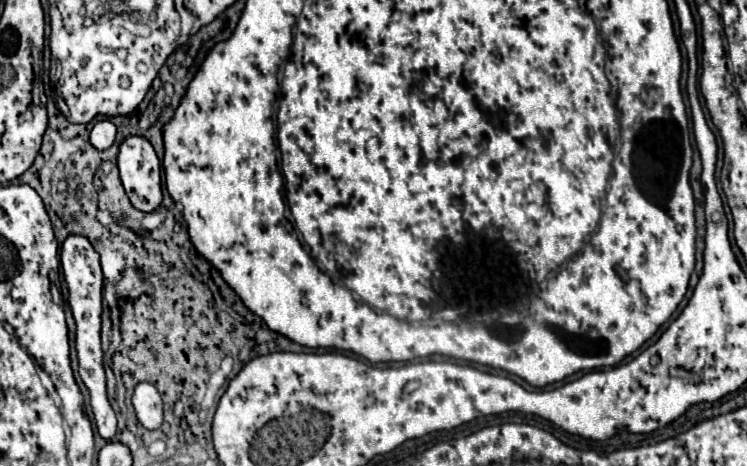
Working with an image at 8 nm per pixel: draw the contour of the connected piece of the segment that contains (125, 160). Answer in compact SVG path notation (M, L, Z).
M128 136L120 144L118 170L130 202L142 212L154 212L162 202L160 160L144 136Z

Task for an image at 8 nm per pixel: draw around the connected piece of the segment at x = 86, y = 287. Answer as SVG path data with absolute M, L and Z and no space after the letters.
M70 234L62 244L60 260L62 260L64 278L68 284L68 302L72 306L72 314L76 320L76 352L78 352L78 362L80 362L78 372L90 390L94 418L96 418L100 436L114 436L116 414L106 396L106 376L104 376L102 348L100 348L100 312L102 312L102 280L104 280L102 268L100 268L100 256L86 236Z

